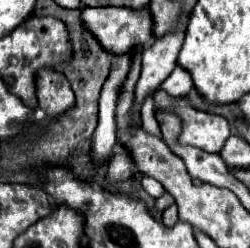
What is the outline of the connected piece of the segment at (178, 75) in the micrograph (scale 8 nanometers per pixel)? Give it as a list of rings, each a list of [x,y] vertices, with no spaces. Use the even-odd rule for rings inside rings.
[[[175,66],[175,70],[171,72],[171,76],[161,84],[161,88],[167,94],[171,94],[171,96],[185,96],[185,94],[189,94],[191,86],[193,86],[193,80],[191,80],[189,72],[183,70],[183,68],[179,68],[179,66]]]

